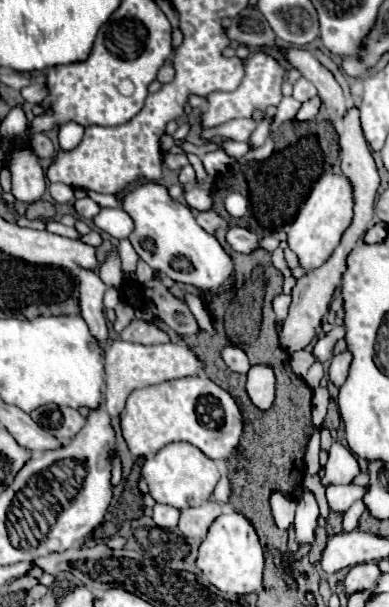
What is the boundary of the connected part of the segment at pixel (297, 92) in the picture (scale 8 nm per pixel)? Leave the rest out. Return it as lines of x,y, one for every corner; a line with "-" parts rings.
298,78
296,82
294,82
294,98
298,100
298,102
306,102
306,100
310,100
310,98
314,98
318,94
318,90
314,88
314,84
312,82
308,82
306,78

